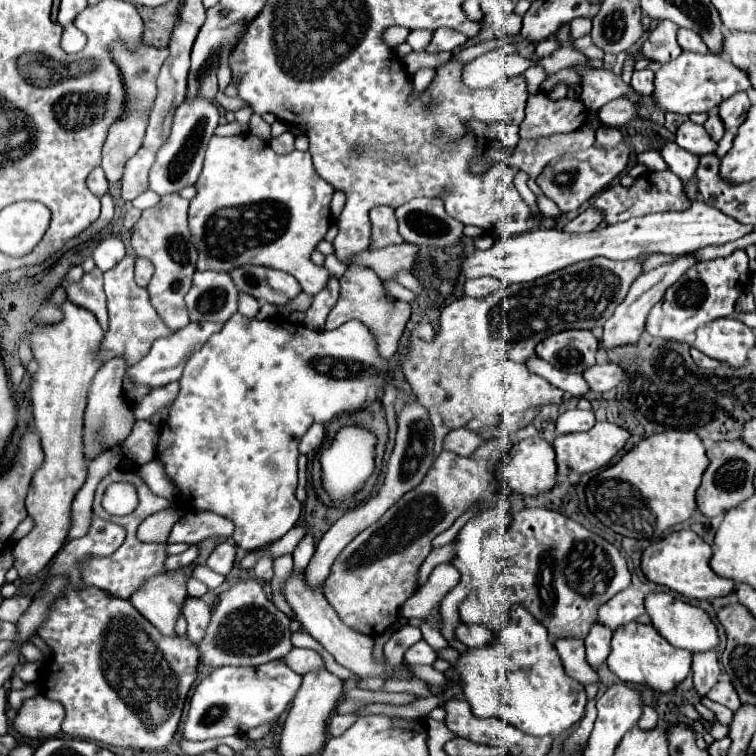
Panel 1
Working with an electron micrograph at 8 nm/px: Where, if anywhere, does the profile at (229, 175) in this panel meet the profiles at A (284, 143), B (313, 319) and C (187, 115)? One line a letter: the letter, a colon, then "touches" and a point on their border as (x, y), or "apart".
A: touches (276, 152)
B: touches (325, 287)
C: touches (203, 159)

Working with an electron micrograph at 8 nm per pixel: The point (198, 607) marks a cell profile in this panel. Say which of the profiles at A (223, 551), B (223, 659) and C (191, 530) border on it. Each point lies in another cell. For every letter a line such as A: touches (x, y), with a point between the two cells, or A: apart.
A: apart
B: touches (207, 625)
C: apart

